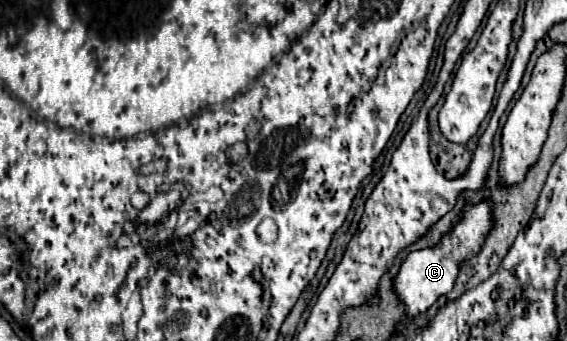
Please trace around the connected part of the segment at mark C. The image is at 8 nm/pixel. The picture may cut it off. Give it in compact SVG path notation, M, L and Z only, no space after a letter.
M483 201L479 205L465 207L463 221L457 223L453 227L453 231L449 235L445 235L437 247L423 249L423 251L413 251L413 253L407 255L405 263L401 265L399 275L395 277L395 291L397 291L399 299L407 305L409 315L425 313L437 301L439 295L449 293L453 289L457 273L459 273L459 263L479 253L479 249L485 241L485 235L489 233L491 227L493 227L491 203Z

